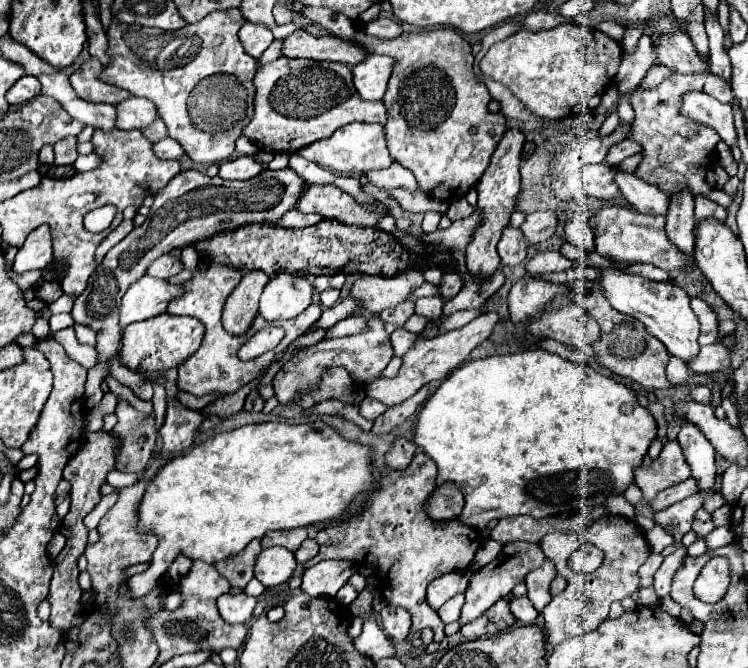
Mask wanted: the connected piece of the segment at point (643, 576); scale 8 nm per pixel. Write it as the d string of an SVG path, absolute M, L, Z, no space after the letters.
M651 554L648 560L640 566L640 586L646 588L646 586L652 586L652 580L654 580L654 574L656 570L660 568L664 556L661 554Z

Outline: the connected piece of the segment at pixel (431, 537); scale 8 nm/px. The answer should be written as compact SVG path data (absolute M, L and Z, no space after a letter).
M416 454L404 470L382 470L380 488L368 494L360 510L350 518L326 526L316 534L320 552L308 560L304 568L312 568L322 560L352 560L354 564L374 562L378 572L378 588L388 604L402 606L412 614L412 628L434 630L434 642L442 642L444 624L434 608L426 602L426 588L432 580L448 572L466 570L476 550L482 546L482 536L476 528L464 526L456 520L444 526L432 526L432 518L424 510L425 502L436 488L436 464L424 454Z

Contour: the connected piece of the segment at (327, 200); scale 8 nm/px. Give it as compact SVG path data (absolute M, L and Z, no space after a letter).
M326 184L326 186L306 186L306 192L300 196L298 206L300 212L316 212L324 218L332 218L350 226L368 226L376 228L380 218L388 214L384 204L376 204L374 210L356 202L350 194L342 192L340 188Z

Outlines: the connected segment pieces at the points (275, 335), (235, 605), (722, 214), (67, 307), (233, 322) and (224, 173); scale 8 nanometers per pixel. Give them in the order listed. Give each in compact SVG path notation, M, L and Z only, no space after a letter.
M266 326L262 330L258 330L246 344L242 344L242 348L238 350L238 358L256 358L260 354L264 354L266 350L272 350L278 346L278 342L282 340L284 330L278 326Z
M240 592L240 594L222 594L216 600L220 616L228 624L244 624L252 616L252 610L254 610L256 602L258 602L258 598L252 598L244 592Z
M696 196L696 220L708 218L708 216L714 216L720 222L724 222L726 220L726 210L722 206L718 206L716 202L708 200L706 196Z
M62 294L62 296L60 296L56 302L52 302L52 304L50 304L50 310L52 310L52 312L72 312L74 298L76 298L76 296Z
M260 270L246 272L242 276L240 284L226 298L226 304L222 310L222 324L226 332L244 334L248 330L248 326L252 324L258 312L258 300L268 280L270 278L266 278L266 274L262 274Z
M240 156L236 160L226 160L220 164L220 178L224 180L250 180L258 176L264 166L252 156Z

